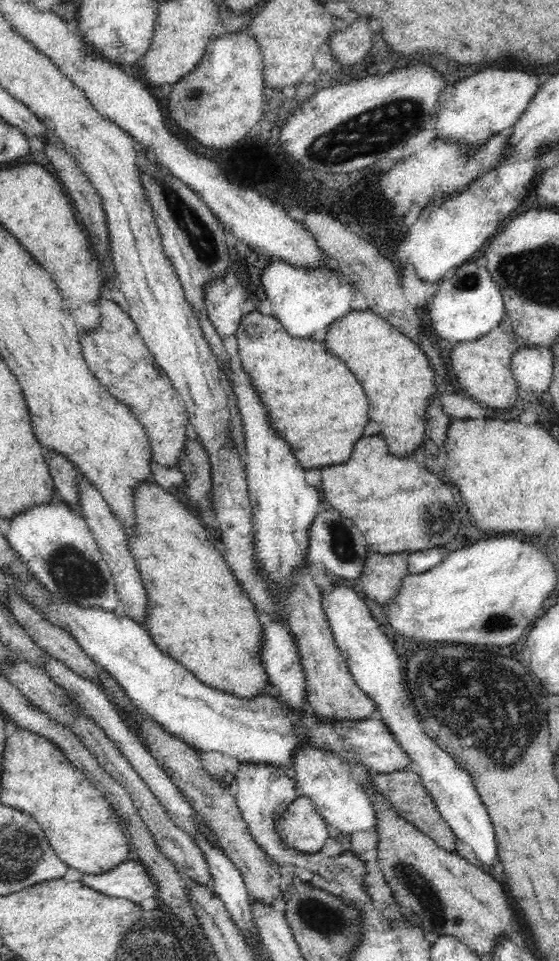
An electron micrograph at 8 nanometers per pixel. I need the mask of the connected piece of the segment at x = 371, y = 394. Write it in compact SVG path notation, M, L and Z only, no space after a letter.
M352 310L347 316L334 320L325 330L326 349L333 356L338 356L346 366L356 374L362 382L366 396L370 400L370 420L380 424L380 432L384 434L390 454L398 458L413 456L414 451L421 448L426 438L426 410L430 396L436 392L436 378L429 358L426 358L416 341L408 338L400 329L390 324L381 315L368 310Z

